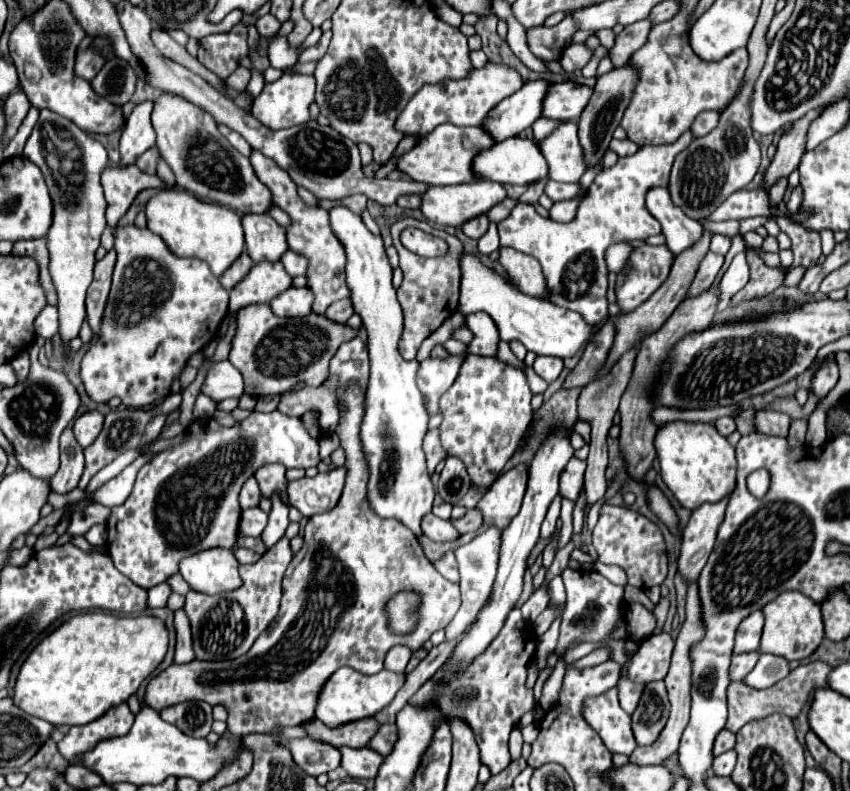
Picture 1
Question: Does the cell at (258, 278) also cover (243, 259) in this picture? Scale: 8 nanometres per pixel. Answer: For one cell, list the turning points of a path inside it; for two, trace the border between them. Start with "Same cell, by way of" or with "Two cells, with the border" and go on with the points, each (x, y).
Two cells, with the border (229, 292), (235, 288), (235, 285), (239, 284), (239, 281), (242, 281), (247, 276), (247, 273), (250, 273), (254, 263)

